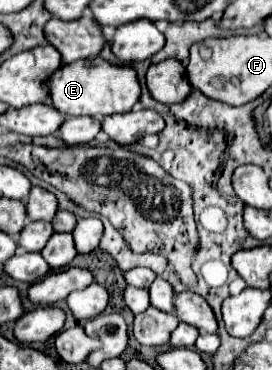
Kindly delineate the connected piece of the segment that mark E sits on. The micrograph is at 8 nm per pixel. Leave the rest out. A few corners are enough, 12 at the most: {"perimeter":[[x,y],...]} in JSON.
{"perimeter":[[96,56],[64,64],[48,82],[66,116],[130,112],[136,70]]}

